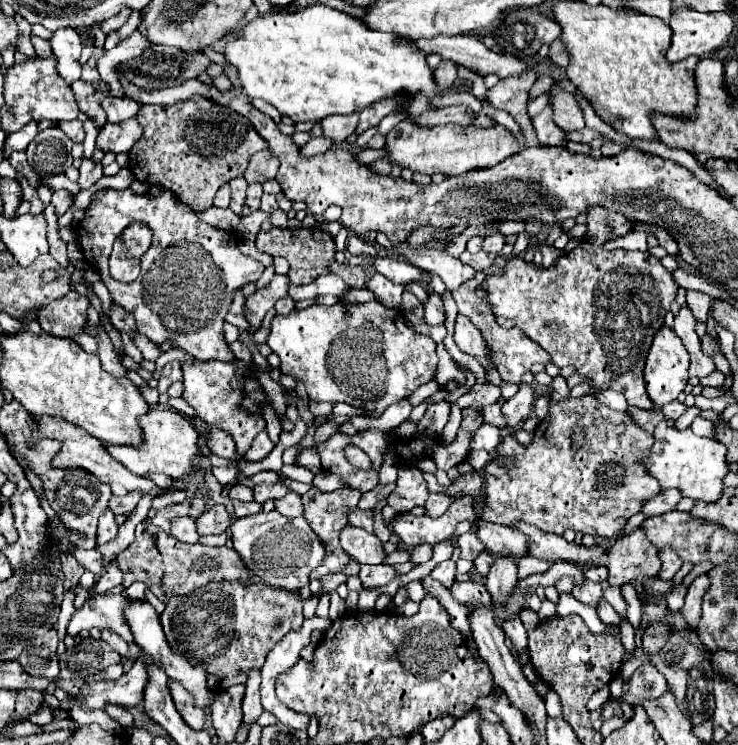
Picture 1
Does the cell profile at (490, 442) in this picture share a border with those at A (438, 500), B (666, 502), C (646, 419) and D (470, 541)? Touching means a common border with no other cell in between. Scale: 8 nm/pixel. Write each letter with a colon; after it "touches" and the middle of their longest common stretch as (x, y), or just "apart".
A: apart
B: apart
C: apart
D: apart

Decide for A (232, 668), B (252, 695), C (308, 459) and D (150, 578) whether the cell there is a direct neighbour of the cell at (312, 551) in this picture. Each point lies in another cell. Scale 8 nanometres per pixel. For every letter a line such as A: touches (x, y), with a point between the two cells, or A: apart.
A: touches (275, 587)
B: apart
C: apart
D: touches (244, 562)

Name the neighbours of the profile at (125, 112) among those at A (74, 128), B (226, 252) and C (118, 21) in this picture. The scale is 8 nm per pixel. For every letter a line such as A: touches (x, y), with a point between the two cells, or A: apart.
A: apart
B: apart
C: apart

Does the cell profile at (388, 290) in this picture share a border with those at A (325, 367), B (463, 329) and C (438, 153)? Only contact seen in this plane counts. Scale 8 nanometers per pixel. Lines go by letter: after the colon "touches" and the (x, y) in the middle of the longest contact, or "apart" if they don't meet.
A: touches (385, 305)
B: apart
C: apart

